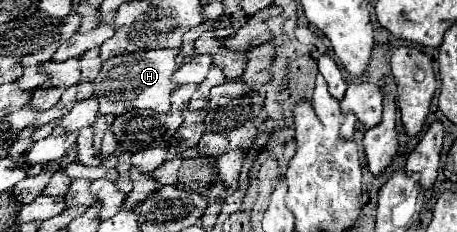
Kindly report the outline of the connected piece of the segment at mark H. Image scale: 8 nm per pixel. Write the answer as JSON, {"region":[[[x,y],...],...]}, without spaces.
{"region":[[[172,48],[172,50],[136,52],[136,54],[126,54],[126,56],[106,60],[106,68],[98,76],[96,94],[94,94],[100,98],[100,112],[124,114],[124,112],[132,112],[134,108],[168,112],[172,106],[170,94],[178,88],[178,84],[172,80],[174,70],[178,70],[178,64],[176,64],[178,54],[180,54],[180,48]]]}

